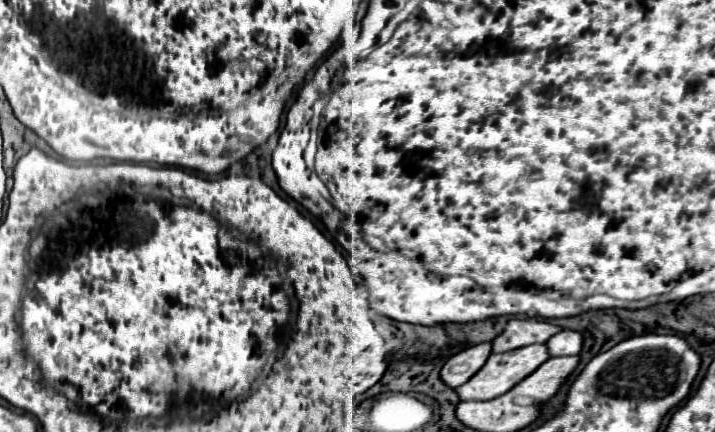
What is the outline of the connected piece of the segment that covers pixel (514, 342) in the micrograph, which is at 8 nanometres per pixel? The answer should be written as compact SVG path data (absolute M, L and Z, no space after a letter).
M512 318L506 324L504 332L492 340L492 348L494 352L510 352L510 350L528 346L528 344L538 344L538 342L542 344L558 330L560 330L558 326L544 322L544 320Z

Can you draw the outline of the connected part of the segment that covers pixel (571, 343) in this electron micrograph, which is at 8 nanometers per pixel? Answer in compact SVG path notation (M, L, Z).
M560 330L546 342L546 348L550 348L550 356L572 356L580 352L582 336L574 330Z

